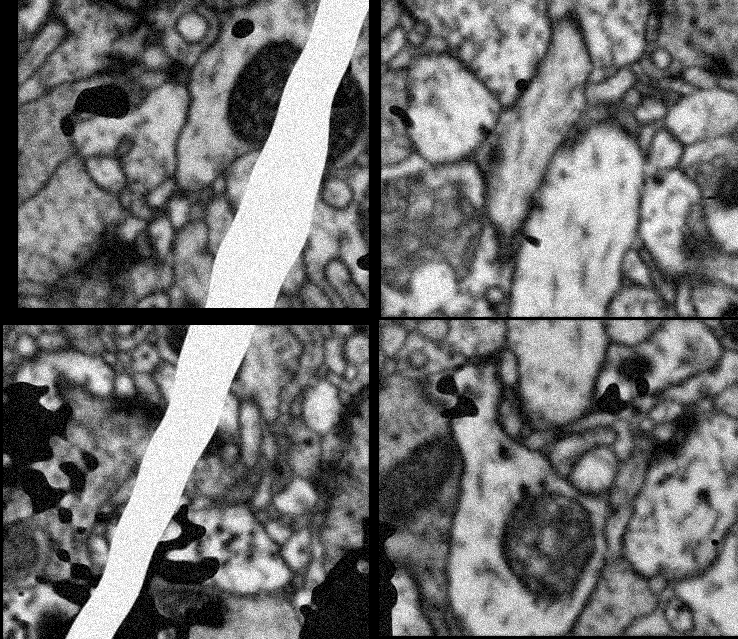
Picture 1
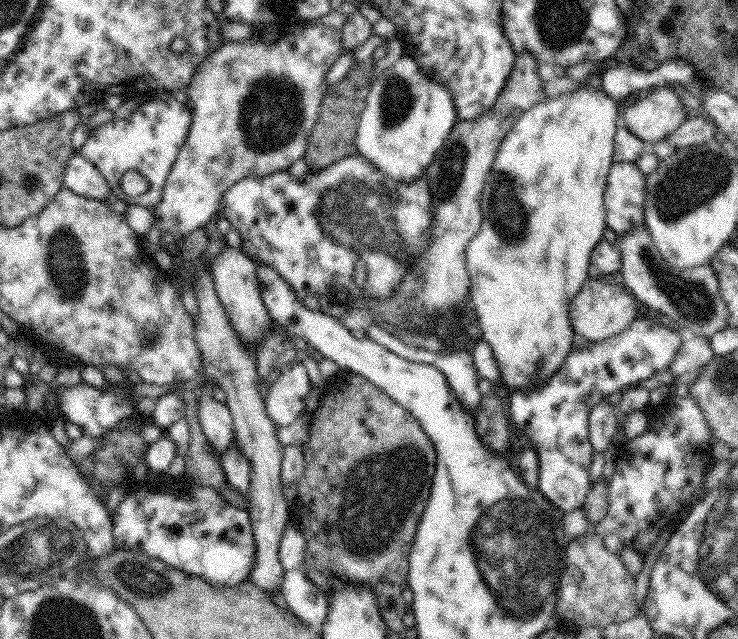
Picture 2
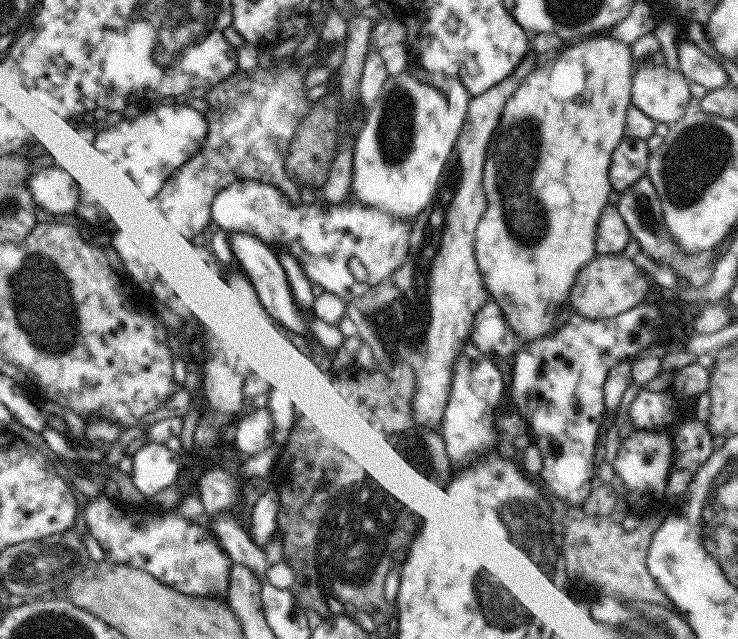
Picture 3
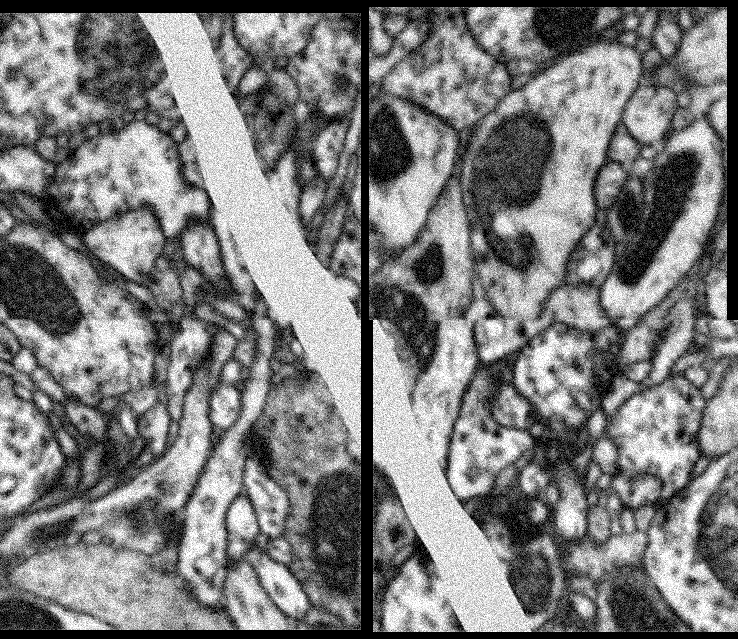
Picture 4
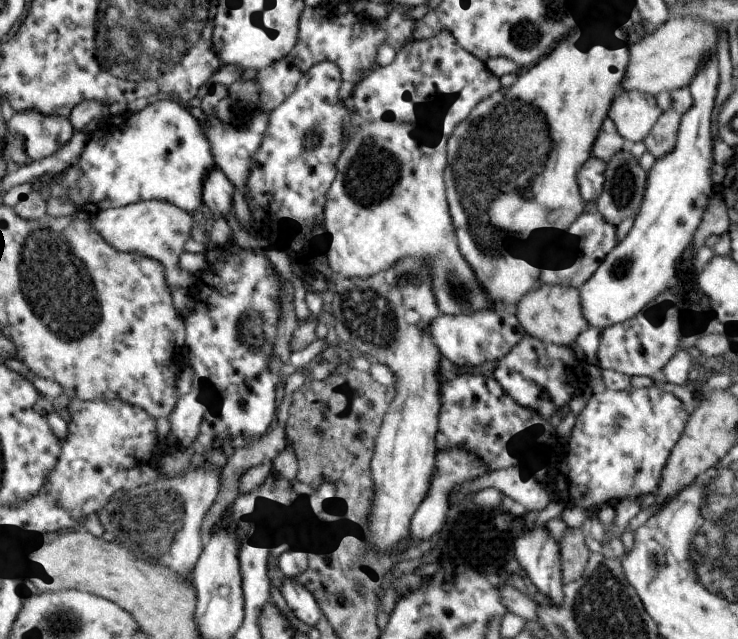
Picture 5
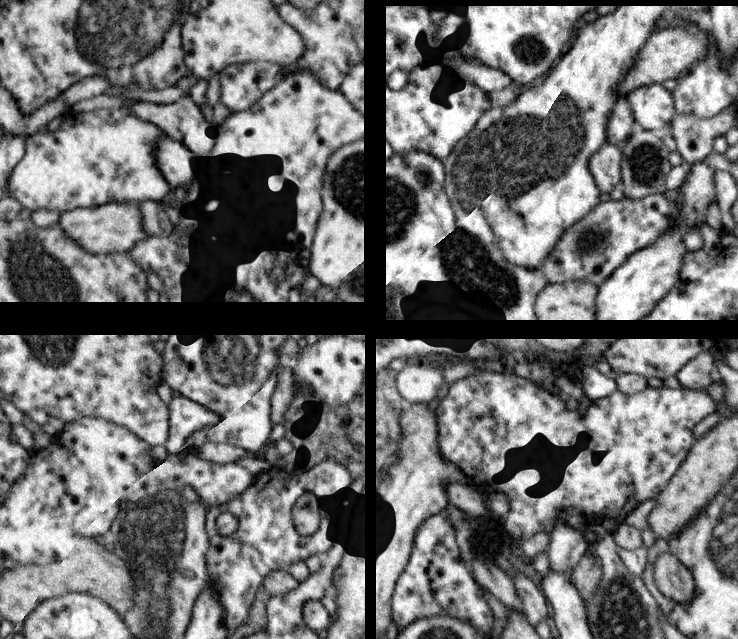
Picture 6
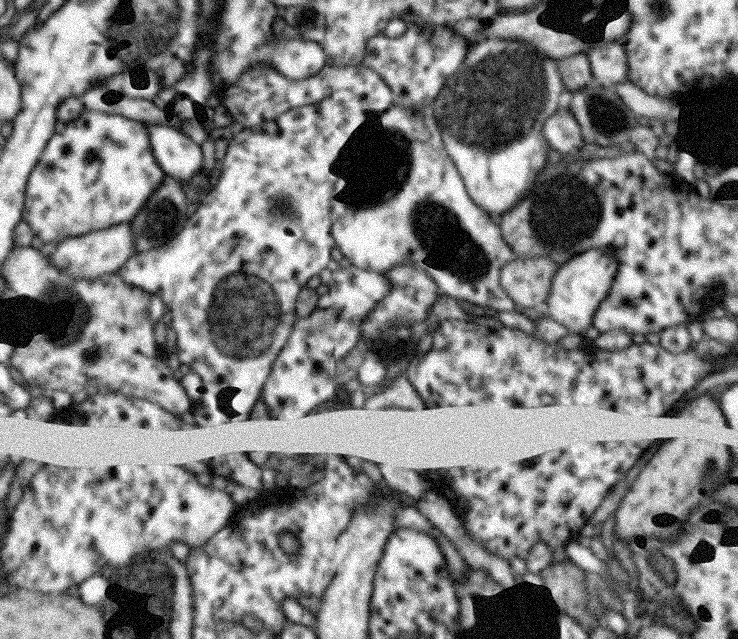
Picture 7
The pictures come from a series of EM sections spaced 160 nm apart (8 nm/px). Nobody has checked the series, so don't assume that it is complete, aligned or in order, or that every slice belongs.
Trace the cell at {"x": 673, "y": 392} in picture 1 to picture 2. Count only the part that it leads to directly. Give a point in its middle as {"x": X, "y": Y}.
{"x": 694, "y": 355}

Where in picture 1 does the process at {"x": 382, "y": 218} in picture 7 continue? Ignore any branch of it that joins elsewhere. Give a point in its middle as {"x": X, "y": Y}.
{"x": 451, "y": 111}

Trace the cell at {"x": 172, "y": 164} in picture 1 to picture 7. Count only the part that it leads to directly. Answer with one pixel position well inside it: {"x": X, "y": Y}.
{"x": 101, "y": 173}

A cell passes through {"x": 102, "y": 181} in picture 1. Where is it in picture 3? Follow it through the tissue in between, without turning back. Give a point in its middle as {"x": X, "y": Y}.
{"x": 56, "y": 191}

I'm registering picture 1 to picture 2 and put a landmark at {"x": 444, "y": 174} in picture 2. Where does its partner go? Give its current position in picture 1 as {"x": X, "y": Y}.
{"x": 482, "y": 183}

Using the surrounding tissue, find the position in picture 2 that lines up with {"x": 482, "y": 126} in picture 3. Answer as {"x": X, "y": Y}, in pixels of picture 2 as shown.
{"x": 464, "y": 155}

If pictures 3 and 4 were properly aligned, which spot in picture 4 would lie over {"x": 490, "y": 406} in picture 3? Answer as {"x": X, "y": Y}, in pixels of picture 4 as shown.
{"x": 497, "y": 411}

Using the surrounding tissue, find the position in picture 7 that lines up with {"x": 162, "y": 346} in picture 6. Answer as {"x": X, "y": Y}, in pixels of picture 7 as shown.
{"x": 180, "y": 319}

